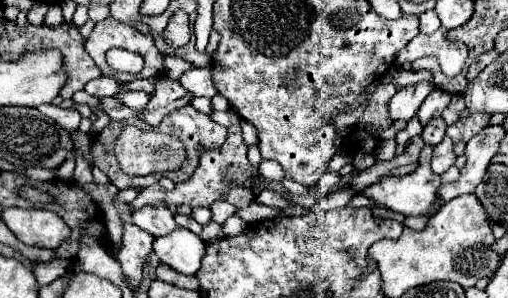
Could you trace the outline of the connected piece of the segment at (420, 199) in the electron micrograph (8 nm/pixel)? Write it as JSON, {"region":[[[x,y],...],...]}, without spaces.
{"region":[[[425,145],[419,157],[418,168],[406,176],[386,176],[380,182],[364,188],[364,196],[368,196],[376,206],[390,208],[392,212],[398,212],[402,216],[434,216],[440,208],[440,176],[432,172],[430,161],[433,147]]]}

